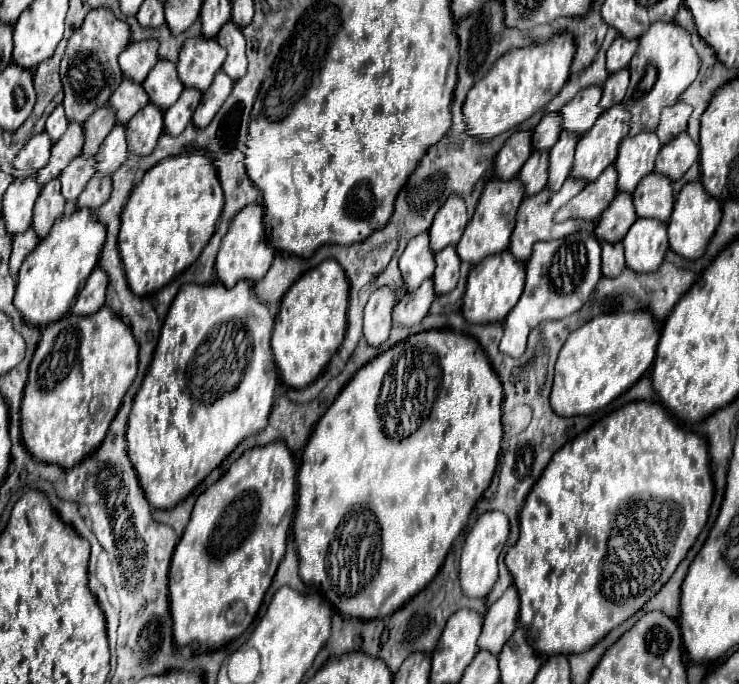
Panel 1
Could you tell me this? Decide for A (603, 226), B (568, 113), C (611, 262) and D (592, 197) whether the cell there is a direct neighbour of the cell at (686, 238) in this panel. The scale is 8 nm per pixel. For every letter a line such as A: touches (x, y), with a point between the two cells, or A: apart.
A: apart
B: apart
C: apart
D: apart

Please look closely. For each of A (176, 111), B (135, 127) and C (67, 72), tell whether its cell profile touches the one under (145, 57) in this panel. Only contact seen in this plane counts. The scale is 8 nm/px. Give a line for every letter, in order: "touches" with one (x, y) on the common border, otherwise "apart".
A: apart
B: apart
C: touches (118, 59)

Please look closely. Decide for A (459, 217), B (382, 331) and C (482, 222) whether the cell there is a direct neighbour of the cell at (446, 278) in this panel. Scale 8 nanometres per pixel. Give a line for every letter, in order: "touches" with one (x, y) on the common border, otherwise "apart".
A: touches (444, 247)
B: apart
C: touches (457, 253)

